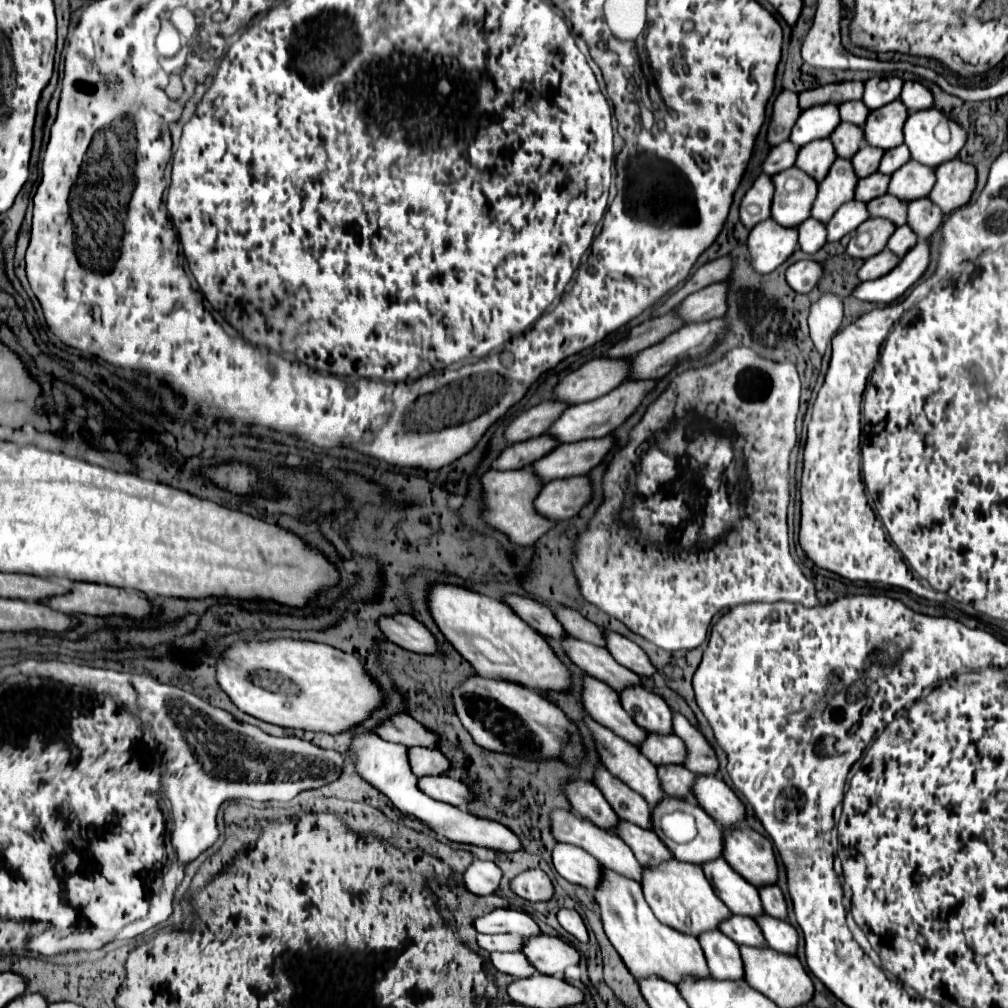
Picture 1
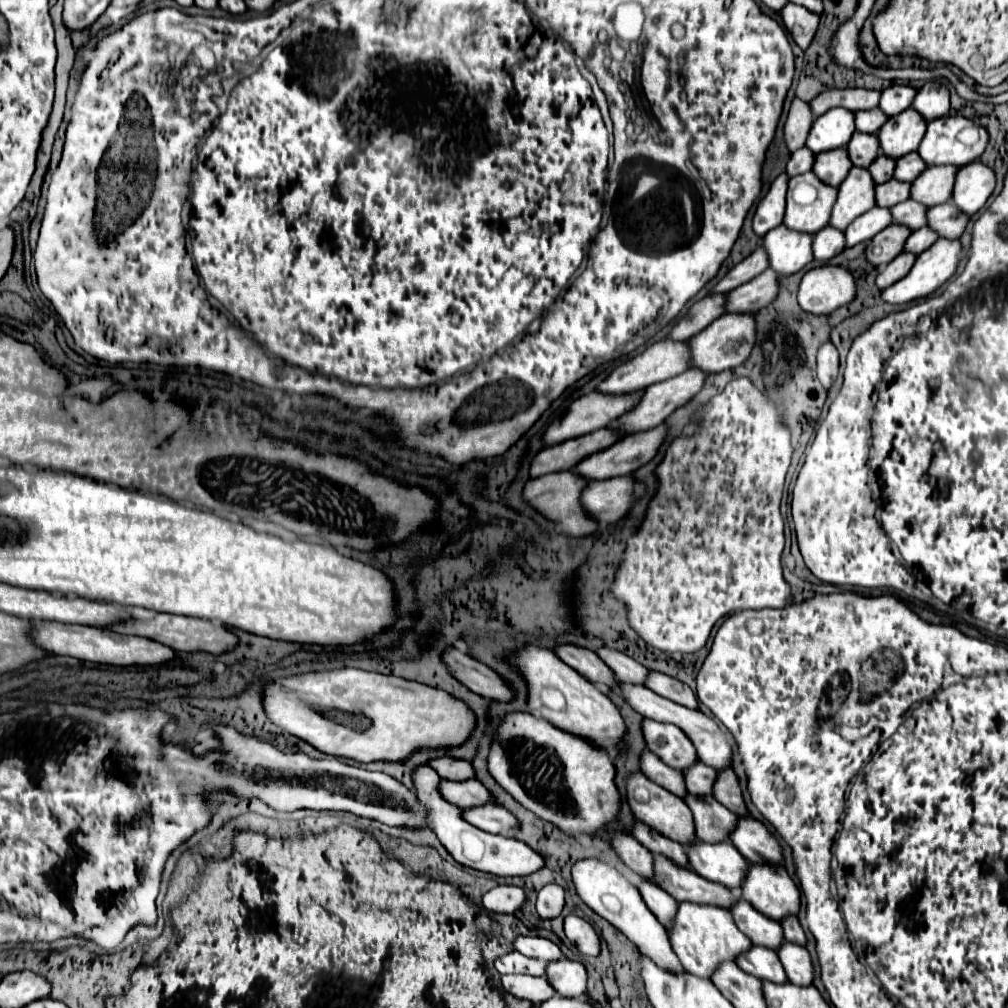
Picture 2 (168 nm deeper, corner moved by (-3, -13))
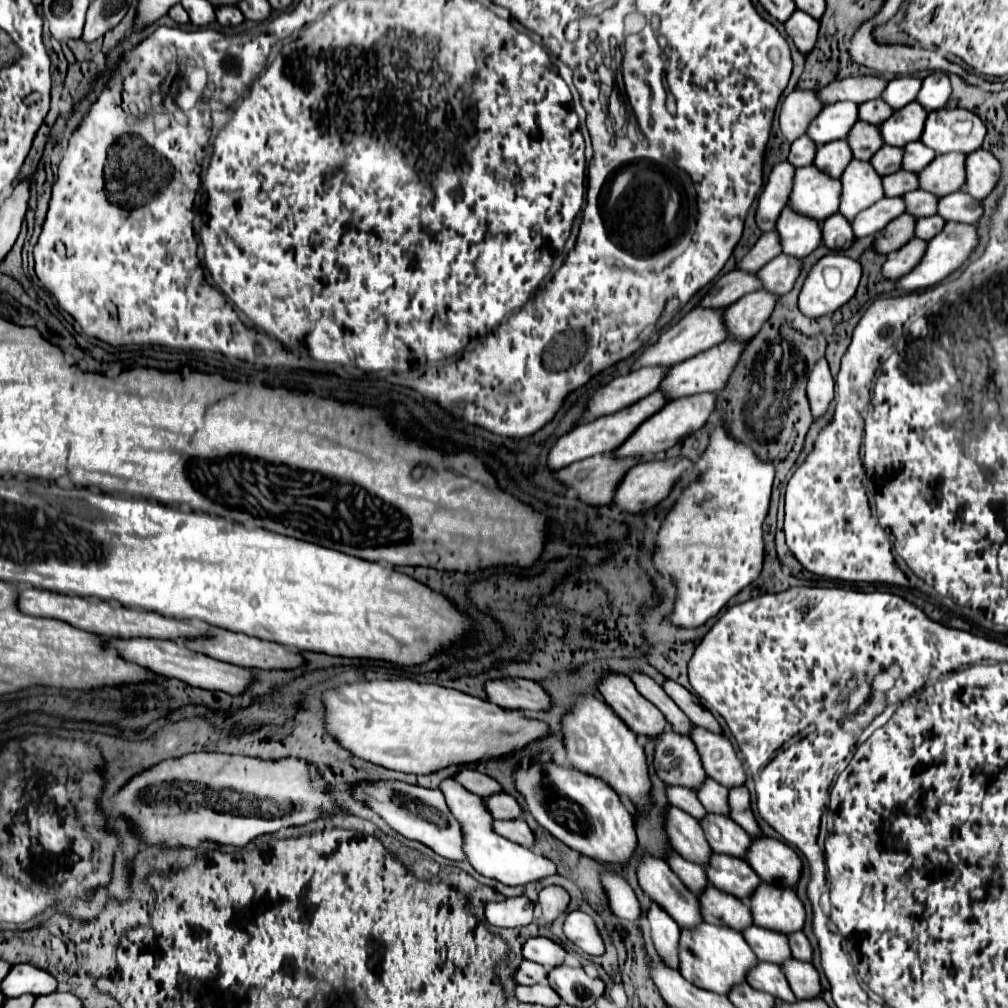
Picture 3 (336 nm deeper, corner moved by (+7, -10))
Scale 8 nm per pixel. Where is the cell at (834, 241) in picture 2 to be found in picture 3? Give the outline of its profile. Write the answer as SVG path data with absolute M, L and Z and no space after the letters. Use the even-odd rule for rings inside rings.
M833 214L829 216L823 224L821 224L821 234L823 234L823 244L829 250L845 250L851 246L853 242L853 232L851 232L851 224L841 216L841 214Z

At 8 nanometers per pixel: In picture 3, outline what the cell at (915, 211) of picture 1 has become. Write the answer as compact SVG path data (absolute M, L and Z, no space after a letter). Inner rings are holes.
M957 190L953 194L947 194L939 198L937 214L945 222L963 222L963 224L975 224L979 216L983 214L981 202L969 198L965 192Z

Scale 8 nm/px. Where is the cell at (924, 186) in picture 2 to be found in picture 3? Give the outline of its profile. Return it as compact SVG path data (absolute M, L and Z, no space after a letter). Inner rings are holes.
M943 154L925 166L919 176L919 188L943 198L957 192L965 182L965 154Z

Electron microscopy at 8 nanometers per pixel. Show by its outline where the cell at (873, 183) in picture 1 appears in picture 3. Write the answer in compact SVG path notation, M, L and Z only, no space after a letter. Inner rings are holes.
M905 170L887 174L887 176L883 176L883 190L885 190L885 196L891 196L891 198L917 190L917 174L905 172Z

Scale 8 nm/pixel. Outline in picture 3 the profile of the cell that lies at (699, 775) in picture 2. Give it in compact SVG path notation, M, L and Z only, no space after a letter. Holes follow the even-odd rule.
M707 778L705 782L701 782L701 786L697 786L697 790L693 790L699 798L699 802L705 806L707 812L717 812L717 814L729 814L729 806L727 806L727 788L721 786L719 782L715 782L713 778Z

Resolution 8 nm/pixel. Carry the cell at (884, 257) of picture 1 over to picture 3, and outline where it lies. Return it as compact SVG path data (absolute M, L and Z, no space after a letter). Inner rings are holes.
M913 238L905 246L901 246L897 252L891 252L881 268L881 276L887 280L897 280L905 272L911 272L911 268L921 260L923 252L927 248L925 240Z

